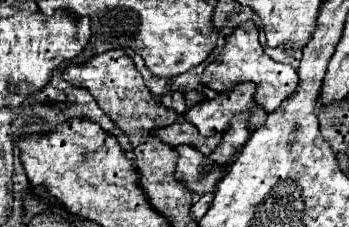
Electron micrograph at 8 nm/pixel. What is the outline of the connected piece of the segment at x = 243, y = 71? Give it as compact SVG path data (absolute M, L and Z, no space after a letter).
M246 22L242 26L238 26L232 36L228 38L224 50L220 52L220 56L206 66L204 74L202 74L202 82L216 90L216 92L226 92L230 88L236 88L242 80L254 82L256 84L256 100L260 106L264 106L266 112L274 112L282 100L286 100L292 92L294 92L294 74L296 70L290 64L282 64L282 62L274 62L264 48L258 42L258 28L254 22Z

